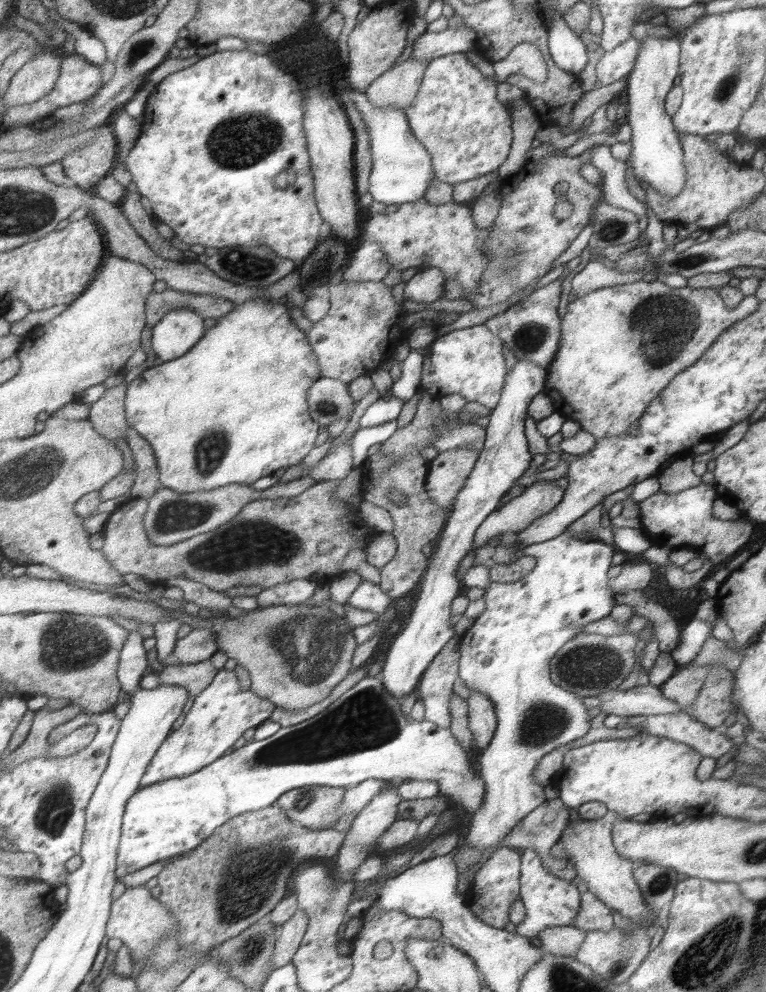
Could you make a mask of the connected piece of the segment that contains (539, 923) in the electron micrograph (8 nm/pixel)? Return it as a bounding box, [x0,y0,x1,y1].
[515,850,581,938]

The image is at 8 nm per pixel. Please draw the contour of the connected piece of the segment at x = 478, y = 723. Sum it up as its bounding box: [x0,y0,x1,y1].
[469,690,499,752]

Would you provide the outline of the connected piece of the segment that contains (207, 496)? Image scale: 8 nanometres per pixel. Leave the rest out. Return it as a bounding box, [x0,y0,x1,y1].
[145,476,319,546]

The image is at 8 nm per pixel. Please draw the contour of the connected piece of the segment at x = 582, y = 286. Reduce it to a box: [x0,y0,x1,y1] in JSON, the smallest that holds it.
[571,262,643,298]

